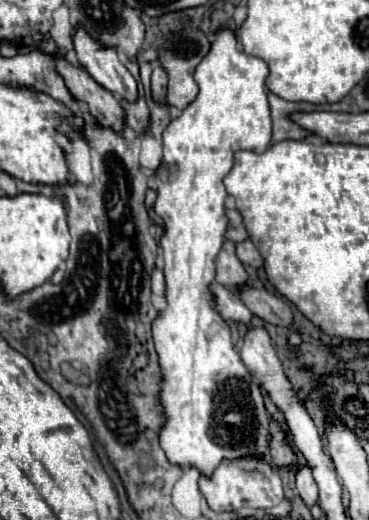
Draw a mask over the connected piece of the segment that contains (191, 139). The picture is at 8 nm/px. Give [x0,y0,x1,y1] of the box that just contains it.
[153,29,271,475]

